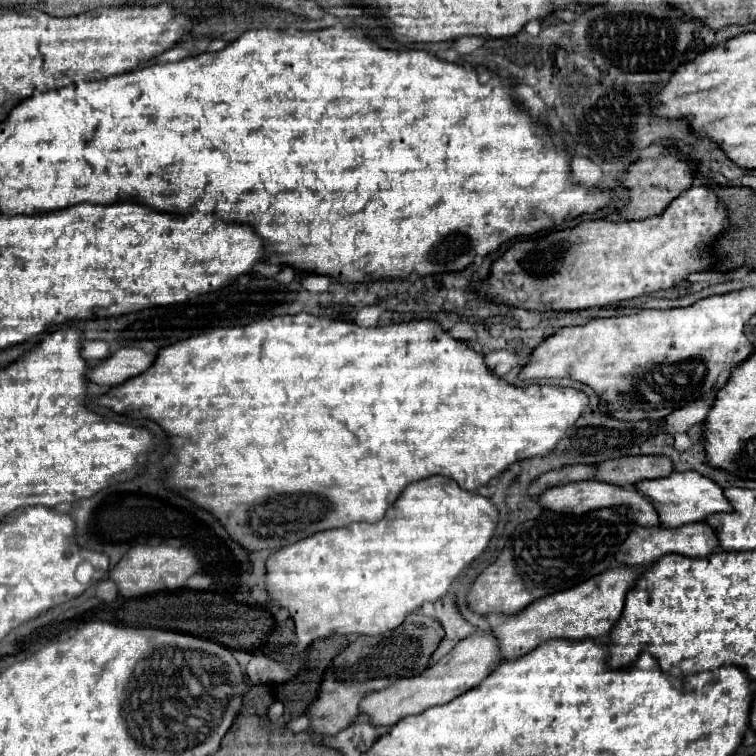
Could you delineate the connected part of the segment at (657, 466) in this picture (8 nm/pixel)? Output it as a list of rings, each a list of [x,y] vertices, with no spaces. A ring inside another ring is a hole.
[[[624,456],[598,464],[594,478],[618,486],[634,486],[642,480],[666,478],[672,472],[674,464],[668,456]]]

